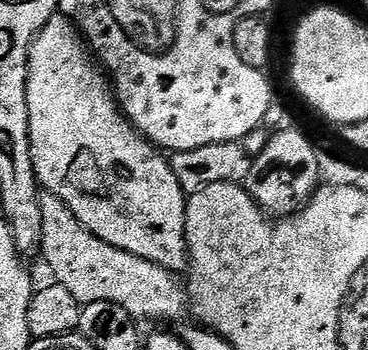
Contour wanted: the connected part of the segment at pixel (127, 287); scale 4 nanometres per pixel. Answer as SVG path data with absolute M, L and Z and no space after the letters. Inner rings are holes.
M41 194L43 240L41 254L54 274L56 285L67 288L82 306L96 302L119 304L130 316L144 318L181 318L190 313L187 290L176 282L174 271L164 270L151 260L131 256L95 236L54 194Z

